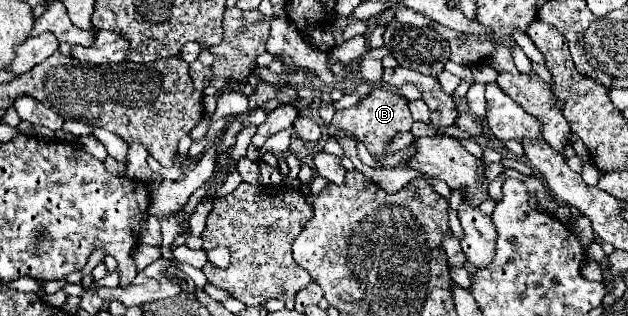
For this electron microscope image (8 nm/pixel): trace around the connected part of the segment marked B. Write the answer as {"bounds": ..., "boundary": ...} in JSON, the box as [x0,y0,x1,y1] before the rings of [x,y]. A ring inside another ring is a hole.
{"bounds":[332,87,414,155],"boundary":[[[386,87],[374,89],[364,101],[360,101],[358,105],[354,105],[350,109],[336,111],[336,115],[332,119],[332,125],[354,133],[358,137],[358,141],[362,141],[368,147],[370,155],[380,155],[384,151],[384,147],[392,141],[392,135],[396,135],[398,131],[410,131],[412,123],[414,123],[414,119],[410,115],[408,101],[402,95],[398,95]]]}

